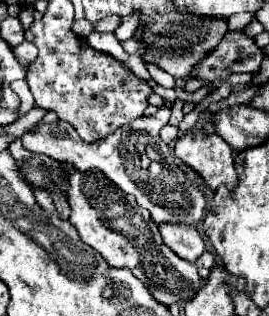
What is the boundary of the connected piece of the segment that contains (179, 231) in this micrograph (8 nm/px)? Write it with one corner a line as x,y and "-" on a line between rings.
163,224
159,226
163,242
183,260
197,262
197,258
205,252
205,244
201,234
195,226
183,226
183,224

